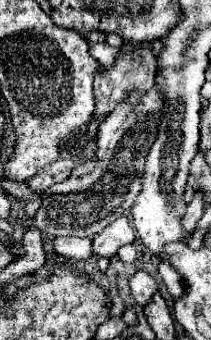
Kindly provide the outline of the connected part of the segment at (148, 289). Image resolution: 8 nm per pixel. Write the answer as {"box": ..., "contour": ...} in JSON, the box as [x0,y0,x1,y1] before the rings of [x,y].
{"box":[130,271,158,305],"contour":[[[136,271],[130,279],[130,295],[138,305],[146,305],[150,297],[158,291],[158,283],[146,271]]]}

